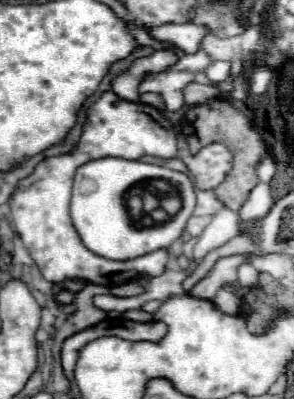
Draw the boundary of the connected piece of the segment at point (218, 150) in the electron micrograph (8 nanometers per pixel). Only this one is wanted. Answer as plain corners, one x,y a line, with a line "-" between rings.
184,136
178,138
178,156
190,170
190,176
200,190
216,188
232,168
232,154
224,144
210,144
198,154
190,154

